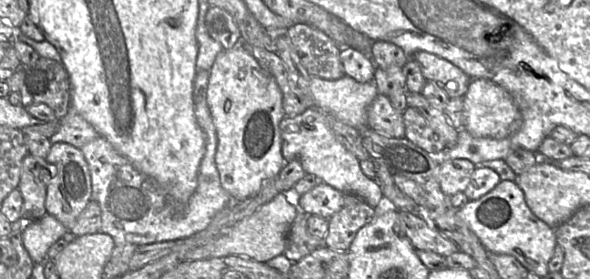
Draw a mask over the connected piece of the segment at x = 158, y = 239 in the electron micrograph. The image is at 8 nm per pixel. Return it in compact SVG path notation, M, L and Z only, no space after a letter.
M193 87L192 99L196 121L205 135L205 152L199 165L197 187L184 205L179 205L156 180L140 172L103 137L97 137L80 148L91 174L91 200L96 201L101 209L102 224L100 232L110 235L115 246L127 242L136 245L147 245L192 237L205 230L221 210L230 206L231 202L235 202L223 189L216 168L217 134L207 105L206 89L202 89L200 92L197 91L196 87Z

